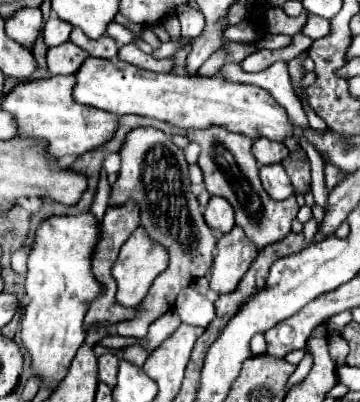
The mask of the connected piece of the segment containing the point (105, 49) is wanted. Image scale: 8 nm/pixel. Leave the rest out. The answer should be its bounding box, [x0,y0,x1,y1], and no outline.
[70,29,118,57]

